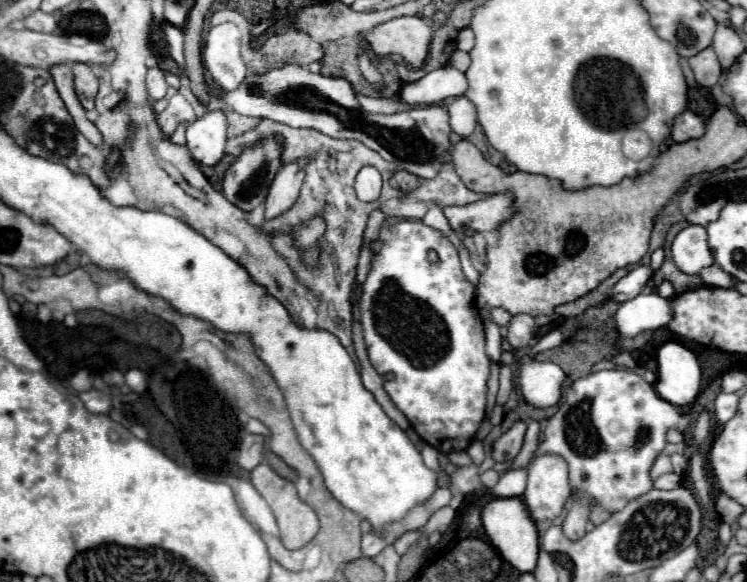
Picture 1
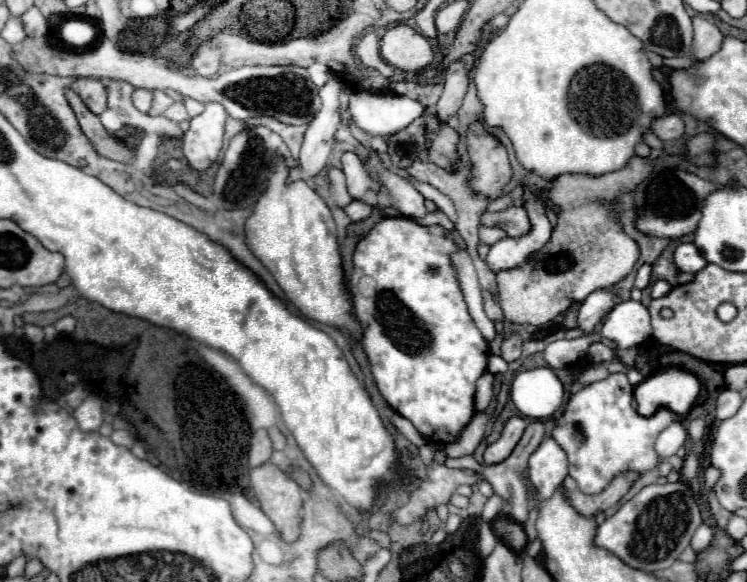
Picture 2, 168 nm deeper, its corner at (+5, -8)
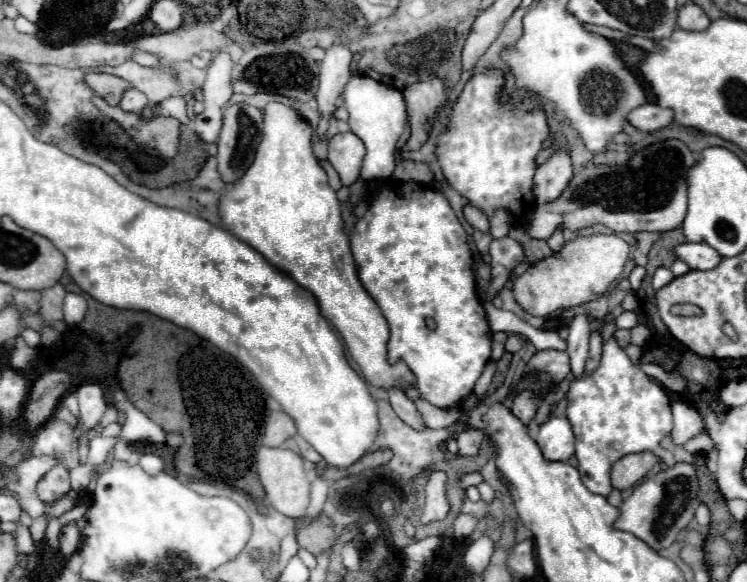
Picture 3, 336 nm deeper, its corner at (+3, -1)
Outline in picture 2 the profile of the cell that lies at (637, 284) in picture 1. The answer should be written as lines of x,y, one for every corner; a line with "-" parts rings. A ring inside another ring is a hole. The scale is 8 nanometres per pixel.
606,288
606,290
596,290
592,292
584,302
582,308
578,312
578,326
586,332
590,332
598,322
604,320
604,316
616,306
620,304
622,298
616,290

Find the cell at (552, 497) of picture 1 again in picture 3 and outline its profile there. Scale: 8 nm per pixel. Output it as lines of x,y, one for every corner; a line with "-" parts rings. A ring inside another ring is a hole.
552,415
540,425
536,443
548,461
568,461
574,455
574,433
570,421

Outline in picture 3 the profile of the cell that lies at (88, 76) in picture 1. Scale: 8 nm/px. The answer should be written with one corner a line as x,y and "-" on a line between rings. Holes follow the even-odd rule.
88,73
86,83
94,89
98,97
108,101
110,105
118,105
124,91
130,89
130,83
116,77
116,75
106,75
106,73

